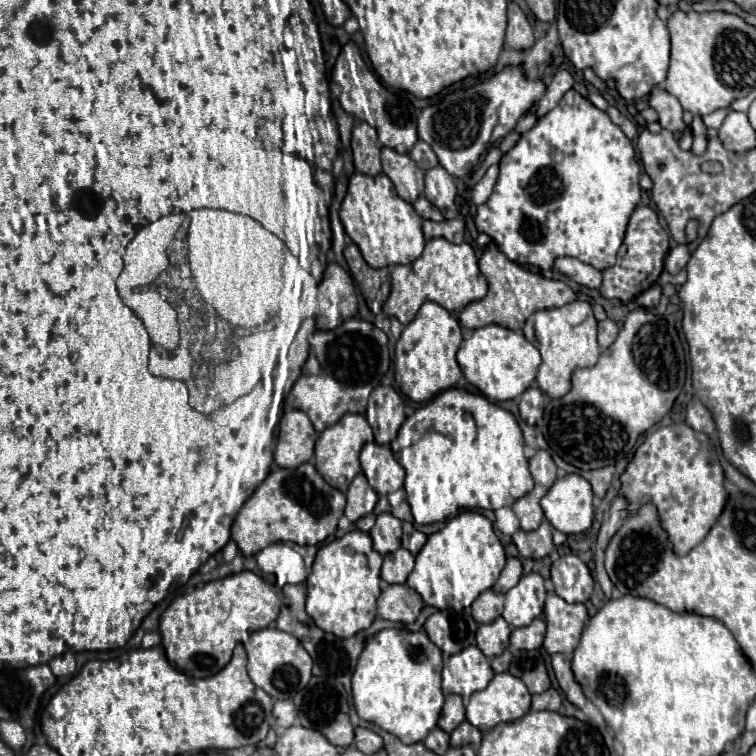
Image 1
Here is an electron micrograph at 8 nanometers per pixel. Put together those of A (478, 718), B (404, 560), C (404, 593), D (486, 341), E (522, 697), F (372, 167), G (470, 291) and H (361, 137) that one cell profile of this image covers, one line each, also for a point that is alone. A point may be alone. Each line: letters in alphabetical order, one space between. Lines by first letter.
A E
B
C
D
F H
G

